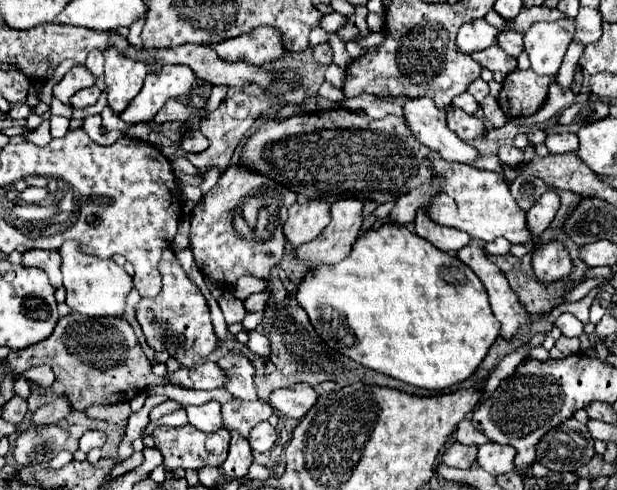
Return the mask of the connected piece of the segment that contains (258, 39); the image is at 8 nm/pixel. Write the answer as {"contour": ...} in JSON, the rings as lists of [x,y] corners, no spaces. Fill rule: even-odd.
{"contour":[[[256,27],[238,39],[226,39],[226,43],[216,43],[214,51],[226,61],[246,61],[252,65],[266,65],[282,59],[288,51],[284,47],[284,37],[274,27]]]}

